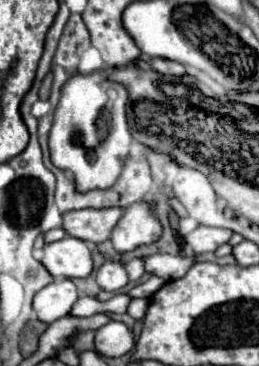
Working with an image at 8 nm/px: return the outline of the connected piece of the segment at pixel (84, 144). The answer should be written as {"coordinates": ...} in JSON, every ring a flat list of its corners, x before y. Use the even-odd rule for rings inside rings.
{"coordinates":[[105,72,89,76,71,76,61,88,61,100,55,108,53,128,49,132,51,162,73,174,77,192,105,190,121,176,125,160,131,150,131,134,125,120,127,90,105,78]]}

